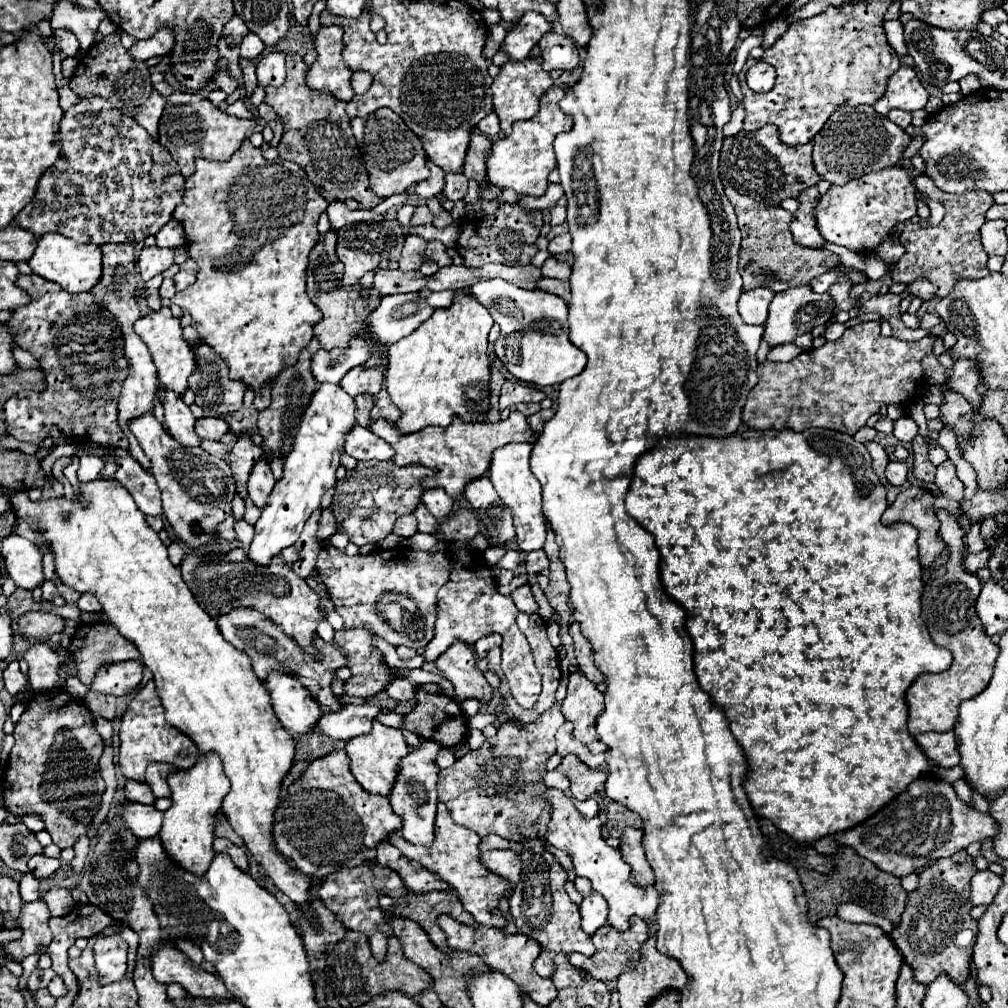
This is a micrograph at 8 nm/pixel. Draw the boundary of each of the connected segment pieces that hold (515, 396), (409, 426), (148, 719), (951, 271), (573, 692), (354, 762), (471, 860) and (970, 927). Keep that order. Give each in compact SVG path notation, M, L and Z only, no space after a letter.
M506 379L504 385L502 385L502 391L500 391L500 401L498 401L498 409L506 409L506 407L514 407L516 403L524 401L532 401L532 403L540 403L542 399L546 397L546 393L538 387L532 387L532 385L524 385L524 383L518 383L514 379Z
M466 289L454 291L452 305L446 309L434 309L430 319L420 323L420 327L408 337L396 341L386 351L386 391L392 403L402 411L400 421L396 423L400 433L414 433L428 425L446 427L452 421L452 415L462 417L464 421L484 421L480 415L490 409L490 361L488 361L488 333L494 325L494 319L488 313L488 307L480 305Z
M148 681L136 697L130 701L126 713L122 715L122 727L120 727L120 769L124 777L144 781L144 769L150 761L162 761L162 763L178 763L178 757L182 757L182 765L192 765L196 759L198 747L196 743L184 735L180 729L170 727L164 719L164 707L156 695L154 681Z
M924 173L914 179L914 185L928 199L940 201L946 209L946 215L944 215L944 221L934 229L922 229L918 223L912 223L912 221L904 223L900 241L906 247L906 253L894 265L892 281L908 285L908 281L914 281L916 277L926 277L934 285L934 293L938 297L946 297L952 291L952 285L960 277L972 277L972 279L986 277L988 253L984 251L982 241L980 241L980 225L986 221L986 211L994 203L992 195L984 191L952 195L952 193L938 189L934 181L928 179L928 175Z
M582 671L570 673L566 699L562 701L562 715L574 725L574 739L586 743L595 755L608 750L604 743L600 743L600 737L594 729L594 719L602 709L604 695L598 691L596 683L588 681Z
M376 719L372 721L372 729L366 735L358 735L346 743L346 755L350 757L350 771L356 777L356 781L368 791L368 793L378 793L378 795L388 795L394 777L396 777L396 767L400 757L408 753L408 745L404 741L404 735L400 729L386 727L378 723Z
M439 803L436 814L436 829L434 829L434 841L430 847L422 847L422 845L414 845L414 843L408 843L400 833L392 831L388 841L398 847L402 851L404 857L420 863L422 867L430 869L432 873L436 873L440 879L444 879L452 889L456 889L458 897L462 899L464 903L464 909L468 913L472 913L472 917L476 921L480 921L480 925L506 925L506 917L502 913L496 913L498 909L498 899L502 895L508 895L508 891L512 887L508 887L498 875L494 875L492 871L484 869L480 865L480 853L478 853L478 843L480 843L480 837L472 831L472 829L466 829L466 827L460 827L452 821L450 817L450 811L448 807L443 803Z
M962 849L956 855L948 859L938 859L930 867L926 867L918 879L918 887L908 893L906 909L902 913L902 921L898 929L892 933L892 941L904 955L906 963L914 969L914 979L928 985L938 977L938 973L946 973L954 983L964 983L968 977L968 963L972 957L972 949L976 945L976 933L978 933L978 921L970 917L970 909L974 907L970 903L970 879L978 869L972 863L972 857Z

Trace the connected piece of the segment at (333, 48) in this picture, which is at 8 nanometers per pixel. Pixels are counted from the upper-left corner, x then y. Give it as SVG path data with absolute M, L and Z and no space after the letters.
M328 25L320 27L320 31L314 35L314 47L316 47L316 61L312 63L306 83L312 89L330 91L334 97L342 101L350 101L354 97L354 91L350 87L352 71L342 61L342 35L344 29L340 25Z

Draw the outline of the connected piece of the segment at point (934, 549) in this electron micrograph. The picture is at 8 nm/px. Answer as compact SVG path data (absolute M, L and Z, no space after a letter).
M910 485L896 497L892 505L888 505L882 515L884 525L906 521L918 529L918 551L920 563L924 567L930 567L944 549L944 543L938 535L938 517L934 513L934 503L936 495L932 491Z

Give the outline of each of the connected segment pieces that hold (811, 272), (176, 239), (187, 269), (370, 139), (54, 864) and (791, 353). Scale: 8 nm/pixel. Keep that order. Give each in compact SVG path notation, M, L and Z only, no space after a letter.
M726 187L726 197L736 211L738 227L742 231L738 269L744 279L744 291L756 287L770 287L778 293L796 285L808 285L812 283L812 279L840 263L840 257L828 249L810 249L794 243L788 229L792 213L782 209L780 205L760 205L758 201L752 201L752 197L740 195L732 187Z
M176 219L168 221L156 235L158 247L178 247L178 245L184 245L184 243L186 243L184 229L182 229L182 223L176 221Z
M188 257L188 259L180 265L180 271L174 275L176 289L182 291L182 289L190 287L190 285L196 281L196 273L198 273L198 265Z
M382 107L370 113L368 117L356 117L350 121L350 127L356 137L360 155L366 161L370 187L378 197L384 199L396 193L404 193L410 185L428 179L430 169L426 167L426 153L422 149L420 139L392 109Z
M32 855L28 861L28 869L34 877L50 877L60 869L60 859L50 859L46 855Z
M786 343L786 345L780 345L780 347L774 347L768 351L766 359L768 361L792 361L794 357L798 357L802 353L800 347L796 347L794 343Z

